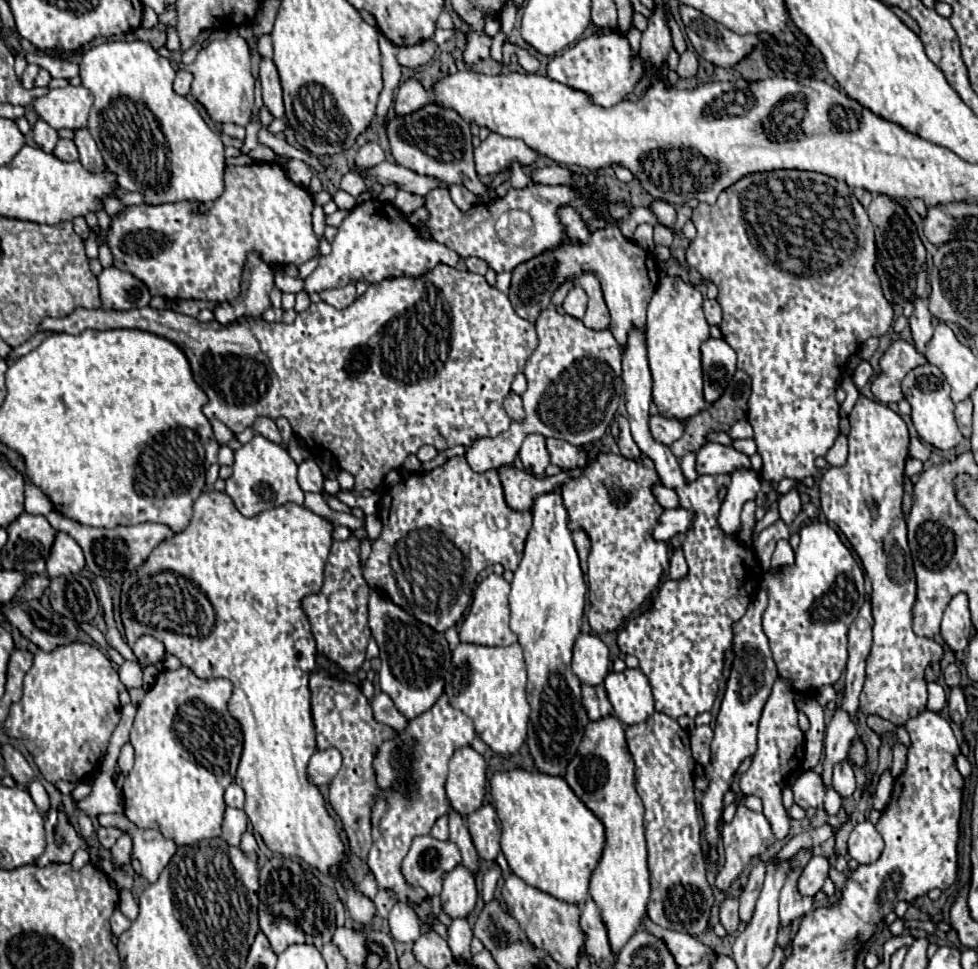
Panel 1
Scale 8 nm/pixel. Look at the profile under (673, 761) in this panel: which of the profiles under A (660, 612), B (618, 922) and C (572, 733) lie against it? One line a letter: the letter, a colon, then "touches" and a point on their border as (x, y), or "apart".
A: touches (665, 714)
B: touches (643, 818)
C: apart

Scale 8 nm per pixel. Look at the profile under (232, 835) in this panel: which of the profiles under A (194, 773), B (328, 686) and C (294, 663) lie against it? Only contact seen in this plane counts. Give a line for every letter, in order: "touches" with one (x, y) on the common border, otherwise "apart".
A: touches (222, 821)
B: apart
C: touches (247, 818)

